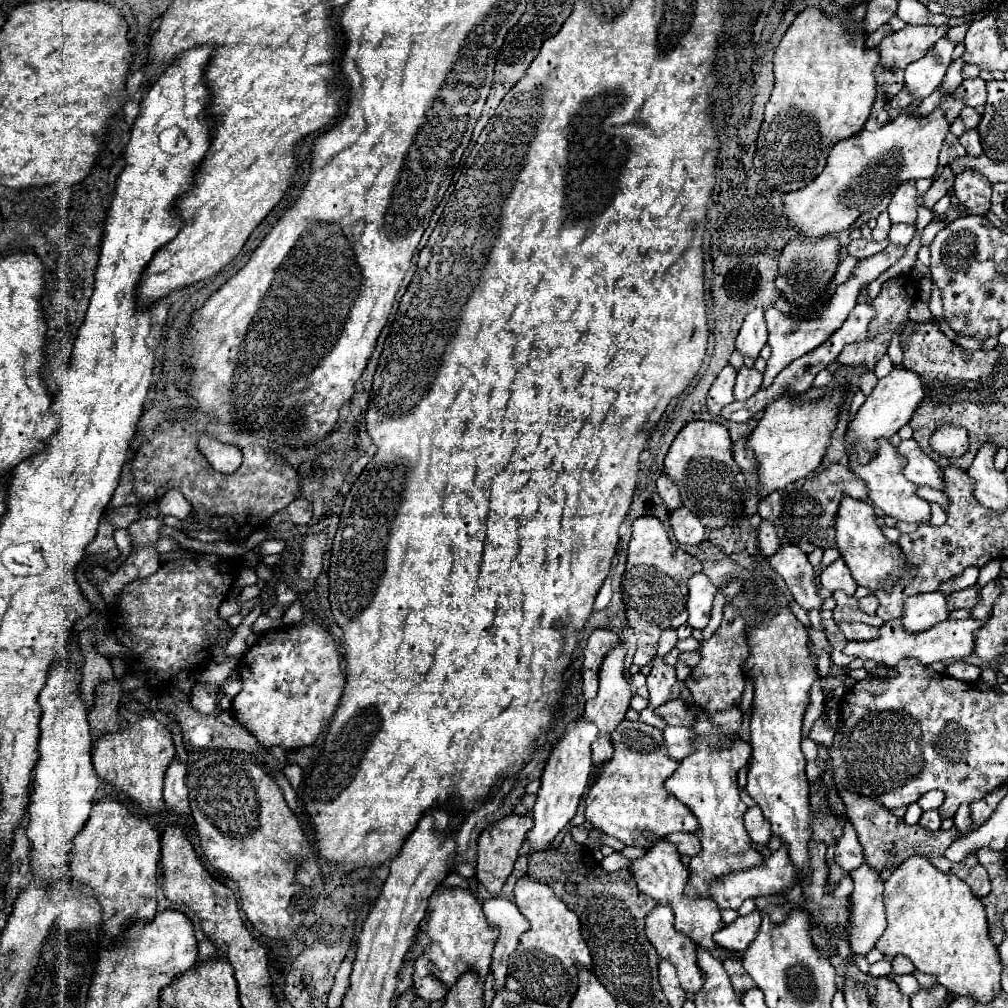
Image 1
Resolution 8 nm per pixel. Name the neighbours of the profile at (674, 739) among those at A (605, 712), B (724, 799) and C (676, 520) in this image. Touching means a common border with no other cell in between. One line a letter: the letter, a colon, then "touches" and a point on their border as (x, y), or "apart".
A: apart
B: touches (690, 744)
C: apart

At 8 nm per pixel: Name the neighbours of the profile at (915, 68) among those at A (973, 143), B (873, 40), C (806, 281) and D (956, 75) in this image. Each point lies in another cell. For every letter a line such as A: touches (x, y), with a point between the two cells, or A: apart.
A: apart
B: apart
C: apart
D: touches (945, 73)

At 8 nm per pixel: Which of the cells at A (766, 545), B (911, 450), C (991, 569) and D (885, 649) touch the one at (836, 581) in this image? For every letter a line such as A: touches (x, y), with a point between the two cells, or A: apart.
A: apart
B: apart
C: apart
D: apart

